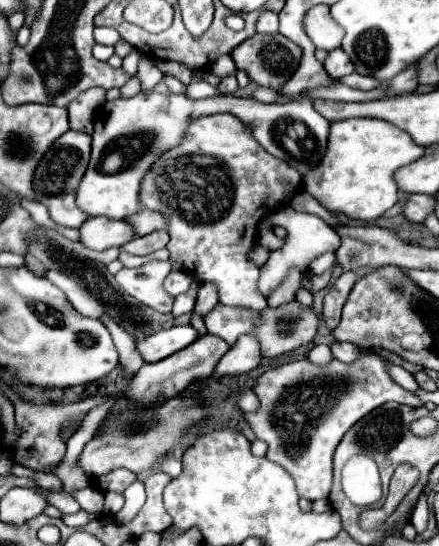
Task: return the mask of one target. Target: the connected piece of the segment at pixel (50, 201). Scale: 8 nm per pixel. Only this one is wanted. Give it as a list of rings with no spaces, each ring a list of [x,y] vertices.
[[[67,130],[63,136],[59,136],[47,154],[41,158],[39,166],[35,168],[33,174],[33,192],[35,200],[45,204],[49,210],[49,216],[55,224],[59,226],[69,226],[69,228],[79,228],[87,214],[83,214],[75,206],[75,188],[79,186],[79,180],[83,178],[87,164],[89,164],[89,152],[91,152],[91,136],[85,132],[73,132]]]

